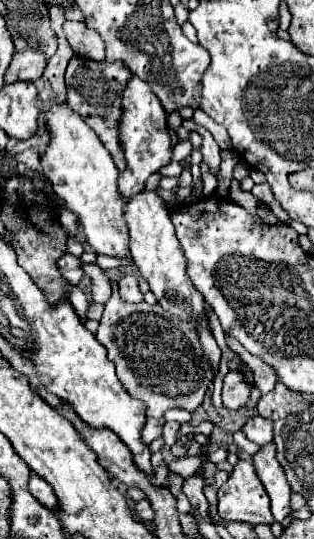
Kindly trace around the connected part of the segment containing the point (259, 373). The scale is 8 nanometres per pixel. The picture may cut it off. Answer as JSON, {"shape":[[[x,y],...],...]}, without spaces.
{"shape":[[[225,333],[225,340],[227,340],[227,346],[229,346],[229,348],[241,358],[241,362],[253,372],[253,384],[261,390],[261,394],[267,394],[267,392],[275,386],[275,382],[277,382],[277,372],[275,372],[269,364],[265,364],[263,360],[251,356],[237,340],[231,338],[231,335]]]}

